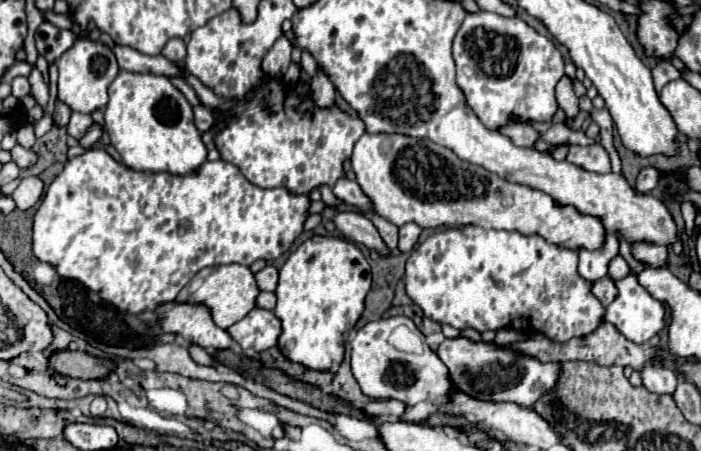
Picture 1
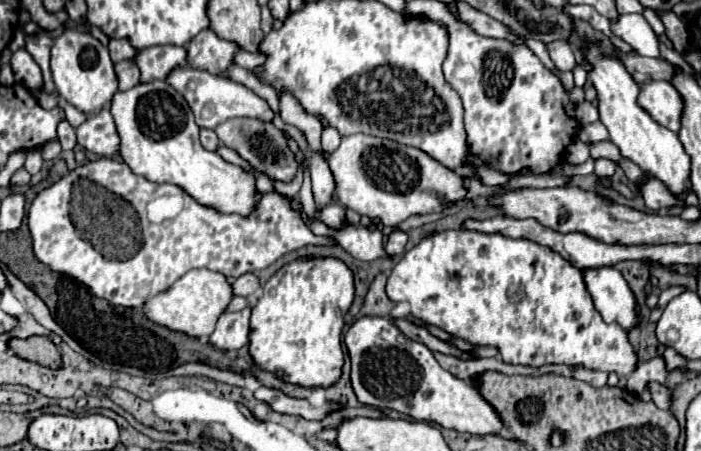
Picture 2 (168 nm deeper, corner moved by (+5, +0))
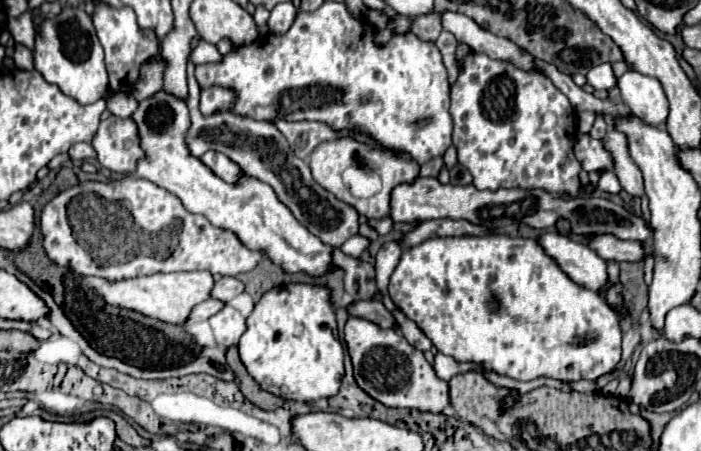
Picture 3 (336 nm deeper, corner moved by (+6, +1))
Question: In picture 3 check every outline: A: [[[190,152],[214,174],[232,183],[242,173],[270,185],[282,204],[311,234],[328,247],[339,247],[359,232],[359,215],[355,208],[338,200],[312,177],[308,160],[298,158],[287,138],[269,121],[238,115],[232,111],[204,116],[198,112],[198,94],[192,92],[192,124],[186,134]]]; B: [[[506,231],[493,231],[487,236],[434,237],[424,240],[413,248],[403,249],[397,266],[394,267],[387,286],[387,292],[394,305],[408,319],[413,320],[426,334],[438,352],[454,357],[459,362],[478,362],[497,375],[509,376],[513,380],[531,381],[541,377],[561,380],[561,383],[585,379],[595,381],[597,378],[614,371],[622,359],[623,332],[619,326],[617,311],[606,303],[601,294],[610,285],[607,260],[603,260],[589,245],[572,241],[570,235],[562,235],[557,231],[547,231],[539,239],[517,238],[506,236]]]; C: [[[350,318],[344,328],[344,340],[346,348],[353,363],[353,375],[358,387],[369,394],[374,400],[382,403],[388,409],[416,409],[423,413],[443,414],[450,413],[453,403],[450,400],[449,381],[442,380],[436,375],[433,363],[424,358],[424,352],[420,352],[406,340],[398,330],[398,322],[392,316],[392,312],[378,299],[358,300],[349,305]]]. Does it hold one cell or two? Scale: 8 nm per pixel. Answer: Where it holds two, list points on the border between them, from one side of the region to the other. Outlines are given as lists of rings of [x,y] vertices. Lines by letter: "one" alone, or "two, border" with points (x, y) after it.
A: two, border (200, 157), (208, 149), (220, 150), (242, 172)
B: two, border (537, 240), (537, 243), (574, 281), (600, 295)
C: two, border (351, 316), (364, 317), (381, 327), (395, 328), (397, 330)

